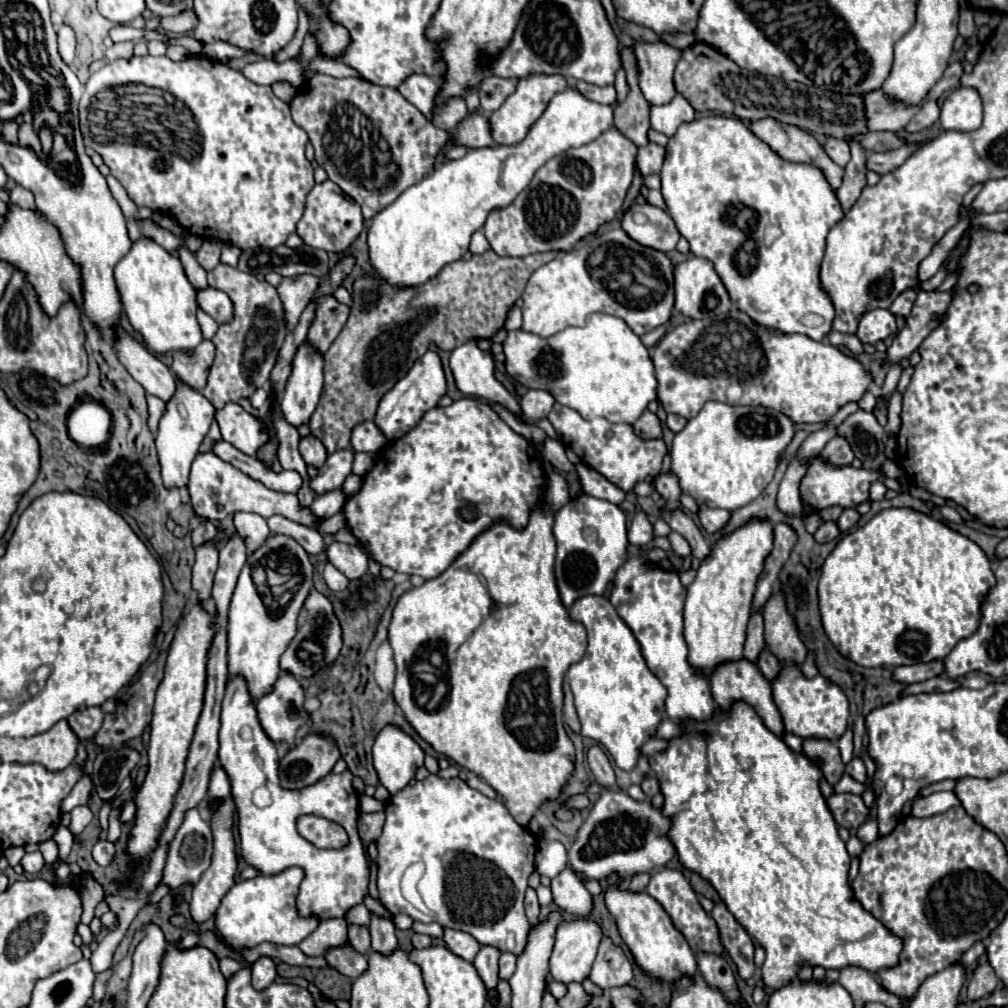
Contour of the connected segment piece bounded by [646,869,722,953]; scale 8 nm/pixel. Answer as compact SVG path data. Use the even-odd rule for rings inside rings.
M662 869L658 873L652 875L646 893L652 895L654 899L658 899L658 903L662 903L662 907L668 911L670 919L674 921L674 925L684 933L684 937L688 939L688 943L692 945L694 951L714 951L714 953L722 953L722 945L720 945L720 937L718 937L718 927L714 923L714 919L710 915L704 913L704 909L700 907L696 893L692 891L690 883L686 881L686 877L676 871L676 869Z

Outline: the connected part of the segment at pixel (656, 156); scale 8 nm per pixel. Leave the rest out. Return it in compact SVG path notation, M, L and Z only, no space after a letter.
M646 143L644 147L638 147L636 153L636 167L642 175L650 175L650 173L658 173L664 161L664 147L656 145L656 143Z

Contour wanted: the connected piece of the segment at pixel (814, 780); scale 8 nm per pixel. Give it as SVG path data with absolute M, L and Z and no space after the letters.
M736 701L728 711L716 709L714 717L708 721L688 719L688 721L680 721L680 725L682 725L682 735L676 739L670 739L666 751L648 757L648 763L650 763L652 771L656 773L656 779L660 783L660 791L664 795L662 815L670 819L670 829L668 829L666 837L676 847L678 861L686 869L690 869L690 871L698 873L702 879L710 881L712 887L718 891L720 899L726 903L728 911L736 917L736 921L748 931L750 937L754 937L766 949L766 959L760 967L762 983L770 989L784 987L786 983L796 979L800 961L808 961L812 967L822 965L824 969L842 969L846 965L860 965L862 969L866 969L870 973L876 973L880 967L896 965L898 955L902 951L902 941L898 937L890 935L890 931L886 931L878 919L874 919L868 911L862 909L862 905L858 901L852 899L852 889L848 885L850 855L846 851L846 843L838 835L838 823L834 821L834 815L820 791L822 767L818 767L818 763L814 763L814 759L810 759L806 753L792 751L778 735L774 735L764 725L760 715L744 701Z

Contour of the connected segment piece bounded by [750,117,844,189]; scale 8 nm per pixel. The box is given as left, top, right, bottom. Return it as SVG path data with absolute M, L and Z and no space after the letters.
M764 117L758 121L752 121L750 125L752 133L760 137L772 151L776 151L782 159L794 161L794 163L810 163L814 167L820 167L828 179L828 183L838 189L844 177L844 169L836 165L822 145L800 127L780 123L772 117Z

